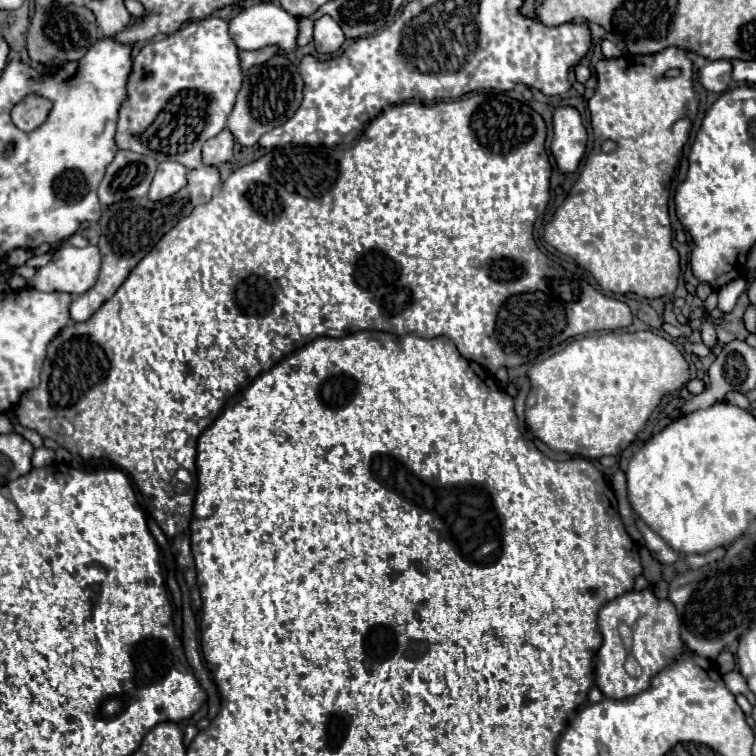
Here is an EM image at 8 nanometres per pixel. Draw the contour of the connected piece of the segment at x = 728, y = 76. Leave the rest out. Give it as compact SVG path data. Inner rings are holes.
M710 61L700 71L700 83L706 91L724 93L732 83L732 63L730 61Z

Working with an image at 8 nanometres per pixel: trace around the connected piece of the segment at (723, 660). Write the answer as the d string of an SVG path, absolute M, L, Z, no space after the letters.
M728 651L720 653L720 657L716 659L716 663L718 663L720 673L730 673L730 671L734 671L734 667L736 667L734 657L732 657L732 653L728 653Z

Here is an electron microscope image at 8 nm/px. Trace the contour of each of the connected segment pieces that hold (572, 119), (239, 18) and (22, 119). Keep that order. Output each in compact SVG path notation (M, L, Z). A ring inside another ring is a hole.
M562 107L554 111L554 139L550 149L562 175L568 175L578 169L580 159L586 151L586 141L588 135L576 109Z
M256 3L252 7L242 9L230 23L232 39L236 41L238 49L242 51L258 51L270 45L280 47L284 53L294 53L298 49L298 25L300 19L290 15L286 9L282 9L276 3Z
M22 99L10 113L12 123L22 131L34 131L46 121L50 109L52 103L48 99Z

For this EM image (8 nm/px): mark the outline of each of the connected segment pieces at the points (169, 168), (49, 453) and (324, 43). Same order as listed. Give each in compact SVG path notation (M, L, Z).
M176 161L160 163L158 171L156 171L156 177L150 185L148 197L152 201L158 201L158 199L174 195L176 191L180 191L186 185L186 173L188 173L188 167L184 167Z
M40 447L40 449L36 449L36 453L32 457L32 467L46 467L52 461L54 461L54 451L46 449L46 447Z
M322 15L316 23L314 23L314 45L318 53L336 53L344 43L344 33L342 29L336 25L336 21L332 21L332 17Z

